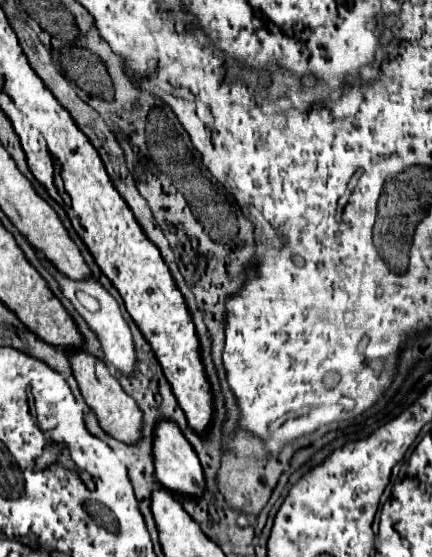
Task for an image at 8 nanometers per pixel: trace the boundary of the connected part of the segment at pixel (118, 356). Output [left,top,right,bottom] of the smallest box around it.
[43,260,137,376]

